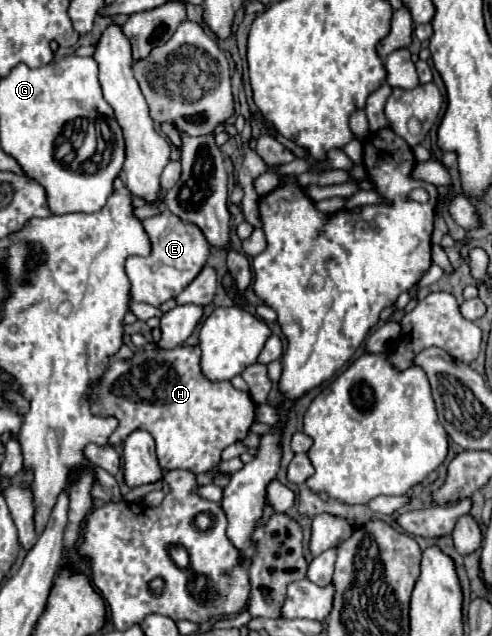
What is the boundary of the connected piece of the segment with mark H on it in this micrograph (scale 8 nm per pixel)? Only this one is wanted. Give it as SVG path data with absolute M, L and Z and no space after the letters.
M177 346L173 350L147 348L137 350L131 360L113 362L103 374L99 386L93 390L93 412L101 416L115 416L119 420L117 430L111 434L111 446L123 442L129 430L149 430L157 442L157 458L163 470L187 468L193 474L213 470L221 462L221 452L233 444L247 438L249 428L255 422L255 402L249 392L233 388L231 382L209 382L201 374L201 348L199 346Z

